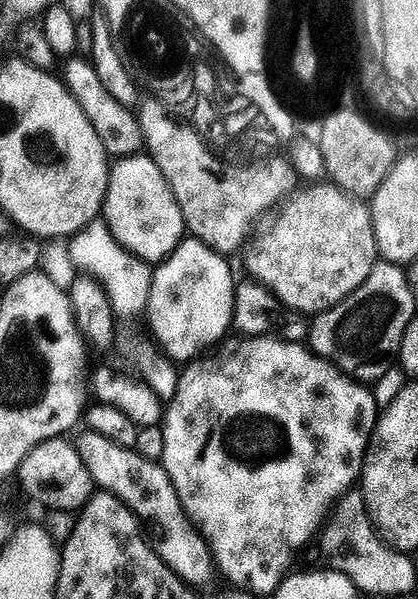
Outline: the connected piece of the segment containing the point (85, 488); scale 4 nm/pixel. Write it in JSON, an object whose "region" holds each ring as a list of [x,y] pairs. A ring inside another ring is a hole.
{"region":[[[60,437],[34,447],[18,469],[17,483],[19,479],[24,493],[51,511],[79,513],[96,494],[97,486],[86,469],[85,462],[78,455],[76,446],[67,444],[67,441],[66,438]]]}

